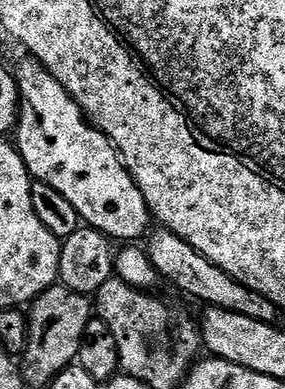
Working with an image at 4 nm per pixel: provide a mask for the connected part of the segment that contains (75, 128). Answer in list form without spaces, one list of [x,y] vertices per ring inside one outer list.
[[[26,58],[26,61],[16,68],[16,79],[19,98],[16,147],[31,177],[37,183],[52,186],[56,194],[64,194],[64,198],[72,202],[79,218],[89,227],[109,237],[111,241],[141,241],[138,239],[142,235],[143,237],[147,235],[146,227],[152,224],[150,207],[146,205],[144,194],[140,194],[136,182],[122,165],[122,157],[119,156],[109,138],[90,123],[82,108],[68,94],[68,90],[64,90],[62,83],[37,60]]]

